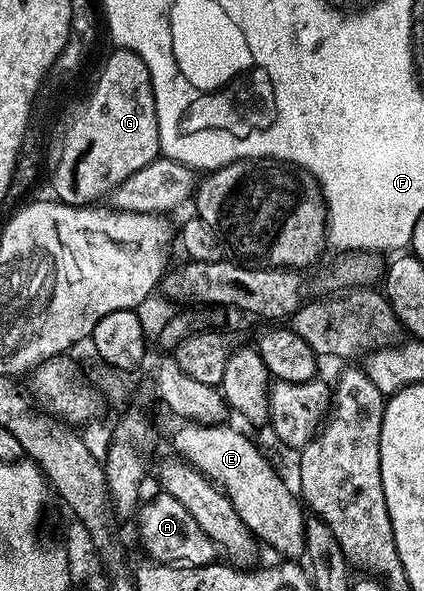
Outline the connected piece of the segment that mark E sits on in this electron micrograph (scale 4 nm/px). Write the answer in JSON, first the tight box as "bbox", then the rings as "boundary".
{"bbox":[171,423,307,558],"boundary":[[[180,423],[171,436],[171,444],[178,455],[206,476],[216,488],[229,498],[233,510],[245,522],[256,541],[268,544],[283,558],[299,558],[304,555],[305,526],[307,520],[300,497],[279,477],[279,472],[263,457],[263,452],[243,432],[230,428],[230,423],[193,424]]]}

